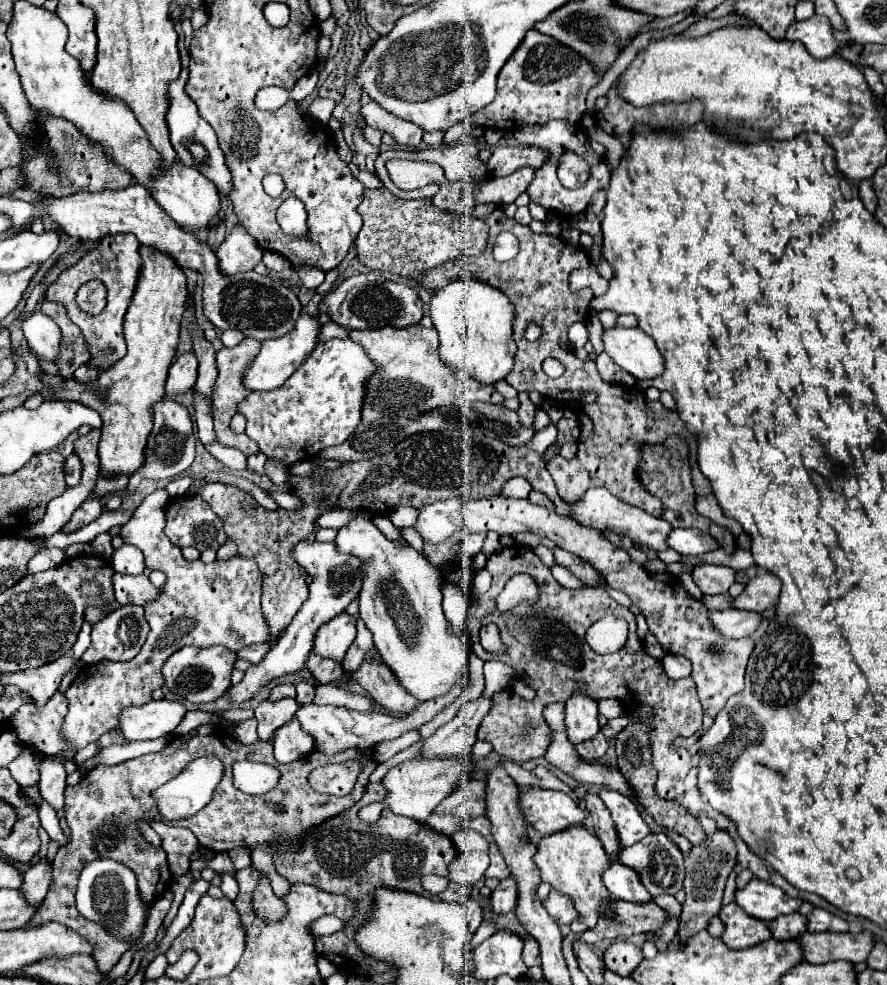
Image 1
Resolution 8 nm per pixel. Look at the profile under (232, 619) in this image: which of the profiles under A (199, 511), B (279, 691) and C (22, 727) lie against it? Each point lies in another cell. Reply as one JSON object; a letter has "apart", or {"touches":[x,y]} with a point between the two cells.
{"A":{"touches":[164,531]},"B":"apart","C":{"touches":[61,730]}}

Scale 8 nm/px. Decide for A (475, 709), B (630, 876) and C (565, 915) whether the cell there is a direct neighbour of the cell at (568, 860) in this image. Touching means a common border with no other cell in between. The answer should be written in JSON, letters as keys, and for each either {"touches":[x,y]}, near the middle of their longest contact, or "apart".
{"A":"apart","B":{"touches":[602,882]},"C":{"touches":[569,899]}}

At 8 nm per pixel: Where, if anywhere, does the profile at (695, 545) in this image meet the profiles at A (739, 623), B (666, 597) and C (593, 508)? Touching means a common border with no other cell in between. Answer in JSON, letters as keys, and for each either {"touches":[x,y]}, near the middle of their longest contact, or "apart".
{"A":"apart","B":"apart","C":{"touches":[666,537]}}

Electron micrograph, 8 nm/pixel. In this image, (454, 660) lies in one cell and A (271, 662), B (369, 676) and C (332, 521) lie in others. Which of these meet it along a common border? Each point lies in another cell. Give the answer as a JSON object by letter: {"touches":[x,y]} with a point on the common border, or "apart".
{"A":{"touches":[361,568]},"B":{"touches":[396,679]},"C":{"touches":[349,521]}}

